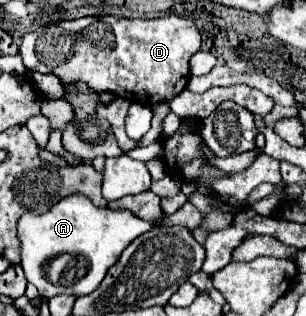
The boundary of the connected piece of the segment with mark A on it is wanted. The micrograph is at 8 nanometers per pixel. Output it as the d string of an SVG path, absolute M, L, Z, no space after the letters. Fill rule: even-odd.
M73 193L65 199L61 199L59 203L55 203L47 213L41 213L41 215L25 213L23 219L19 219L17 237L21 241L21 265L23 265L25 277L29 283L33 283L39 289L43 299L51 299L59 293L77 295L77 297L87 295L99 287L105 273L109 271L111 265L115 265L115 261L123 253L123 249L135 237L143 235L151 227L153 227L153 223L139 219L129 211L113 211L109 207L101 209L101 207L95 207L93 203L89 203L89 199L85 195ZM61 253L69 253L77 261L73 265L73 283L69 283L67 287L53 285L45 277L45 265Z

